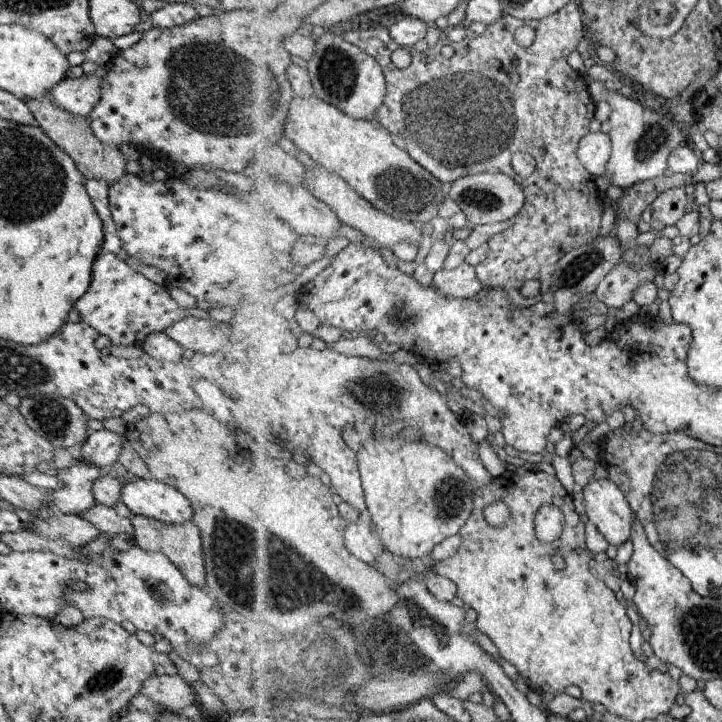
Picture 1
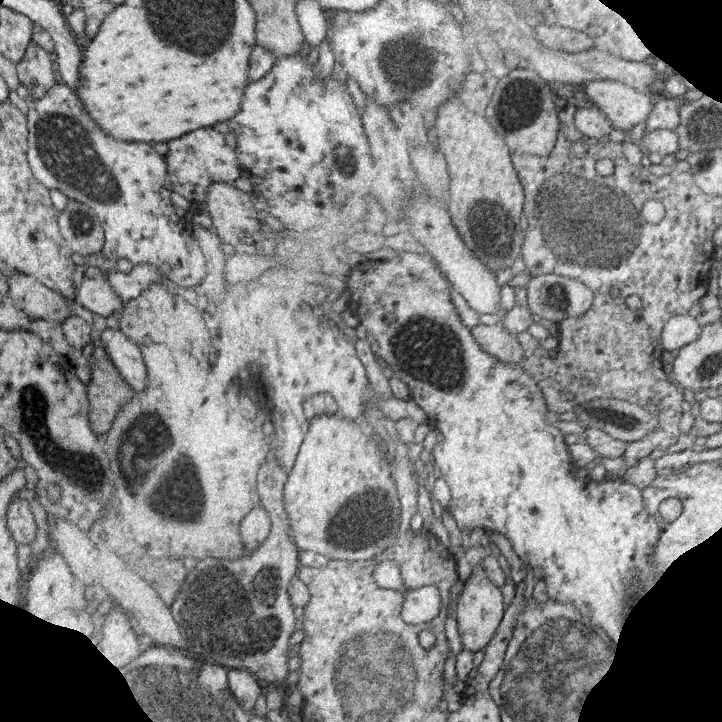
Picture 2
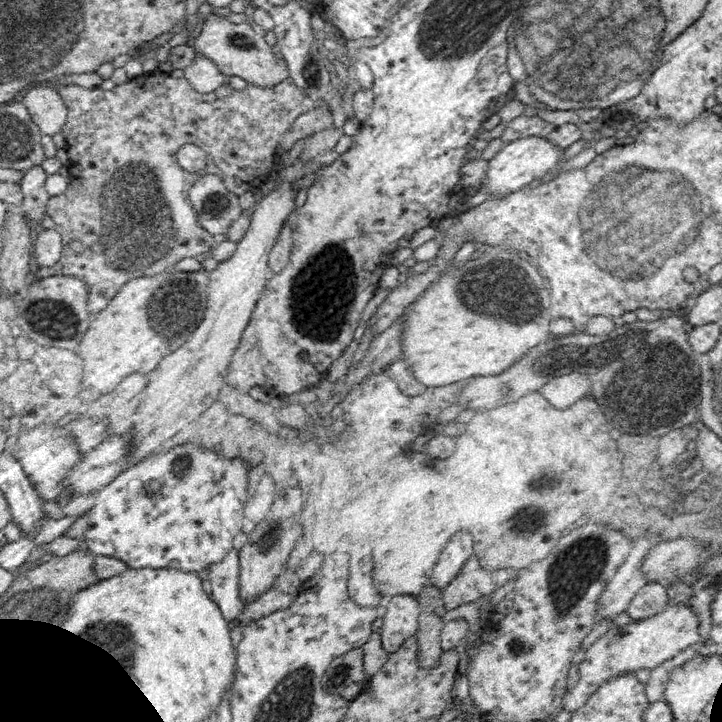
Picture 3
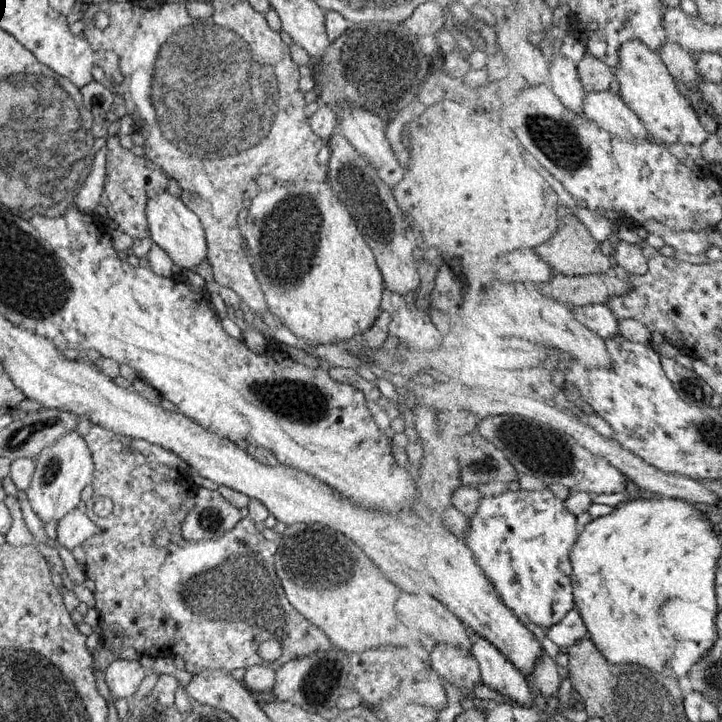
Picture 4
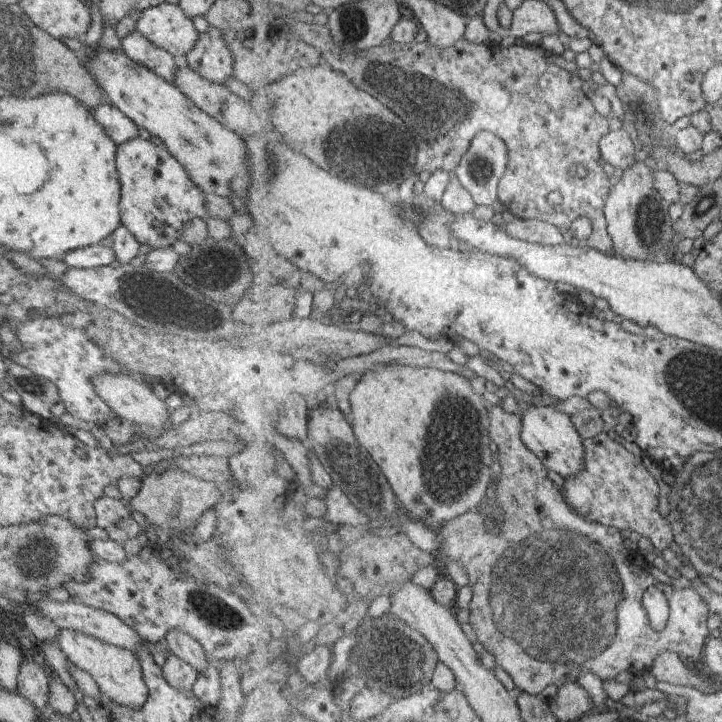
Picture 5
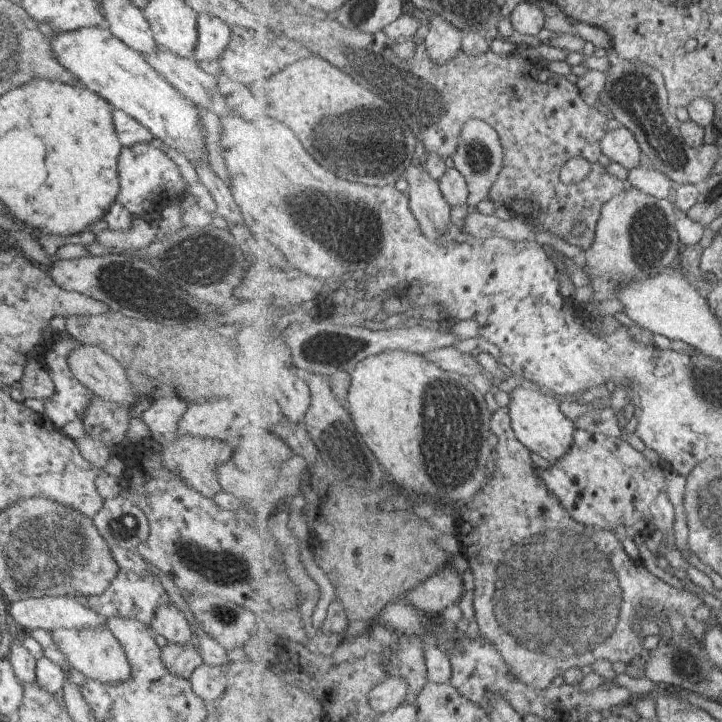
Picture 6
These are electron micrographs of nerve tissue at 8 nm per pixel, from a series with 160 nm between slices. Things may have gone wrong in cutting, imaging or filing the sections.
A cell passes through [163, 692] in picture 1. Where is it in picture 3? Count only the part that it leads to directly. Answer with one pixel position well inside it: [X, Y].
[651, 600]

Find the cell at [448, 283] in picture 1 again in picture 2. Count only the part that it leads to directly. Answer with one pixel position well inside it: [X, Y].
[495, 341]

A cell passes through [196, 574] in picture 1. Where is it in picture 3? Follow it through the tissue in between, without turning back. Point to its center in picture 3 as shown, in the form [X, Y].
[473, 582]

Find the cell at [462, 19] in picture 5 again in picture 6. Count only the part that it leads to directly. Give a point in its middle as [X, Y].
[443, 43]

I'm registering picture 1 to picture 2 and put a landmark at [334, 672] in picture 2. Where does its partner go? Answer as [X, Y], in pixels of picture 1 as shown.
[520, 630]

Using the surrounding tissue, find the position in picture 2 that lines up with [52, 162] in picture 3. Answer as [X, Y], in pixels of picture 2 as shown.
[668, 160]

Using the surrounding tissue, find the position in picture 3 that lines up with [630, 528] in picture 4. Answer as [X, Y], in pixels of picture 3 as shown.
[188, 626]

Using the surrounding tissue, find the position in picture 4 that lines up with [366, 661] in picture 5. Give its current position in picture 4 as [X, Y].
[409, 65]

